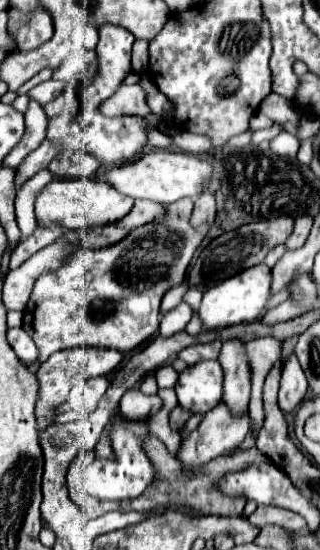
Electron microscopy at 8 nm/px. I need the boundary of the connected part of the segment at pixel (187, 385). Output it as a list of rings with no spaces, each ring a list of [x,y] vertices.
[[[217,361],[187,367],[175,385],[179,405],[193,413],[207,413],[223,395],[223,369]]]

